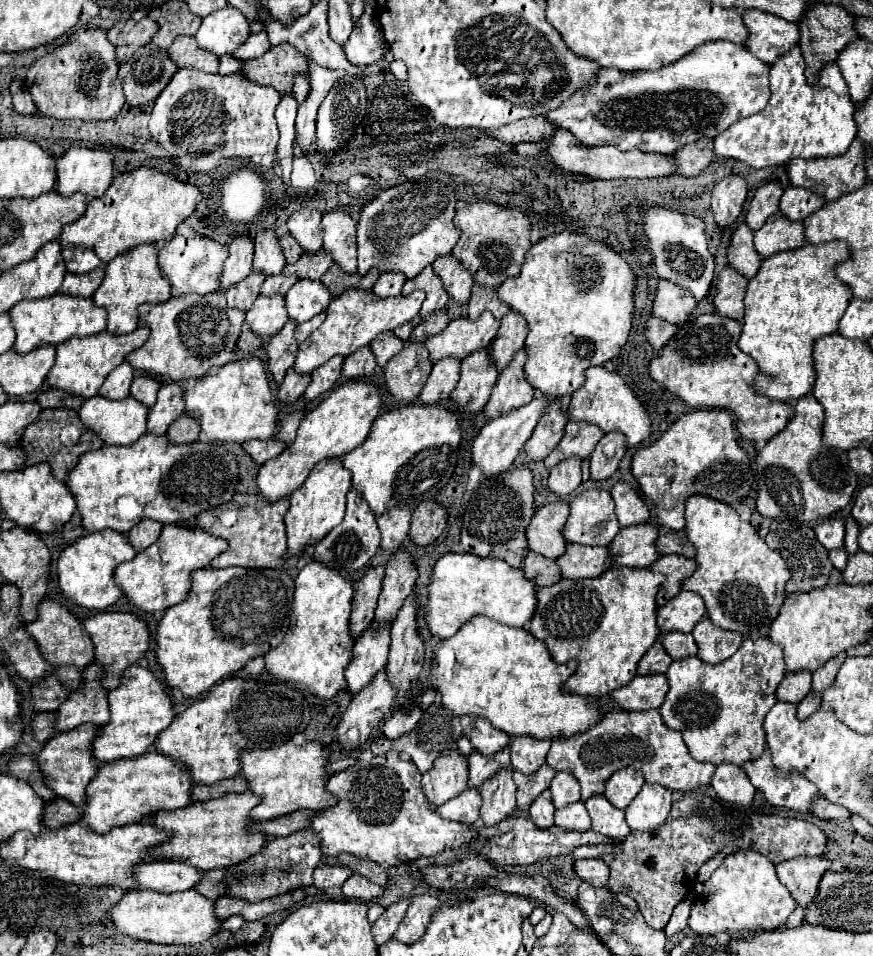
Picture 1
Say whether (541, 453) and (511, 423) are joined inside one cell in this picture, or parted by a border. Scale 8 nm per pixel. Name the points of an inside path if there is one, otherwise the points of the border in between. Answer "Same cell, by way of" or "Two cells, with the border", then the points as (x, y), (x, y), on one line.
Two cells, with the border (522, 452), (524, 444), (530, 439), (536, 424), (540, 421), (550, 400)

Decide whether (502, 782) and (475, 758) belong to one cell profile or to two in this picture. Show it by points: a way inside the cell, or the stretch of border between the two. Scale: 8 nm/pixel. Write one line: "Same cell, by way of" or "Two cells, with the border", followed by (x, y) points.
Two cells, with the border (479, 789), (479, 787), (482, 786), (482, 784), (486, 780), (489, 780), (491, 777), (494, 777), (500, 770), (502, 770), (502, 768), (511, 767)

